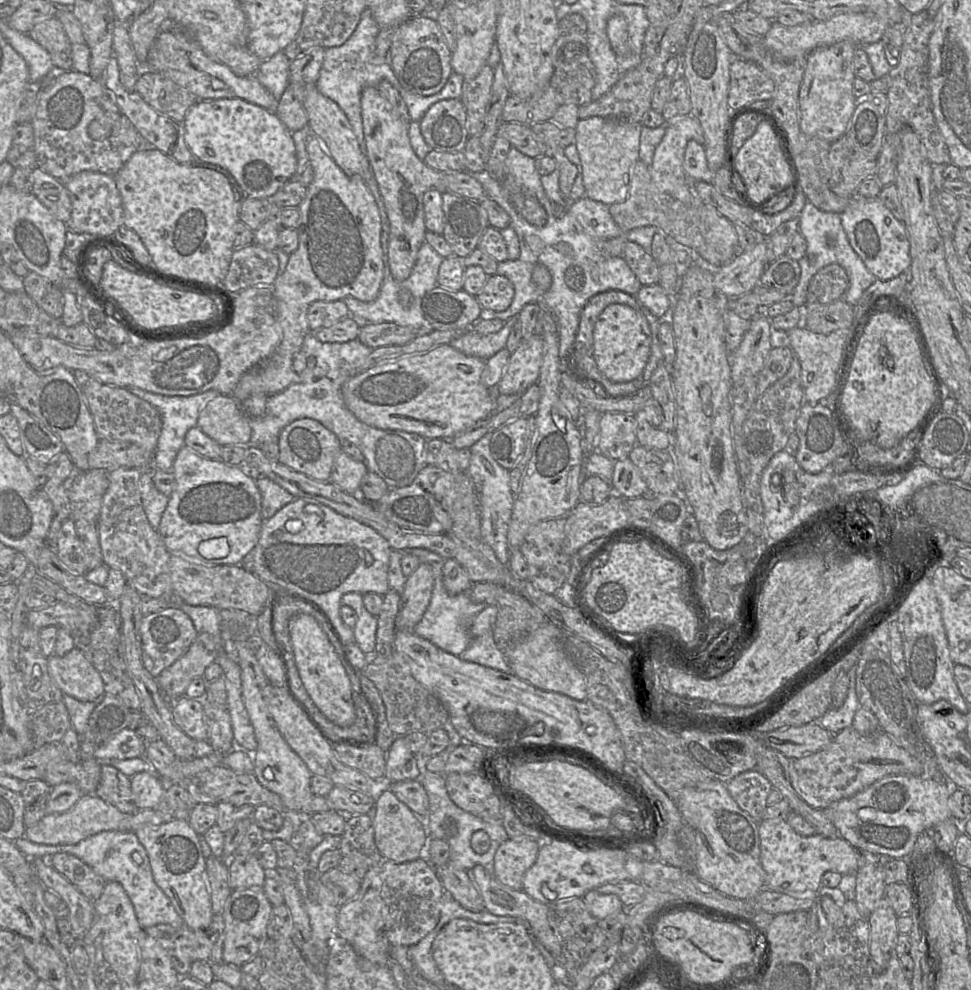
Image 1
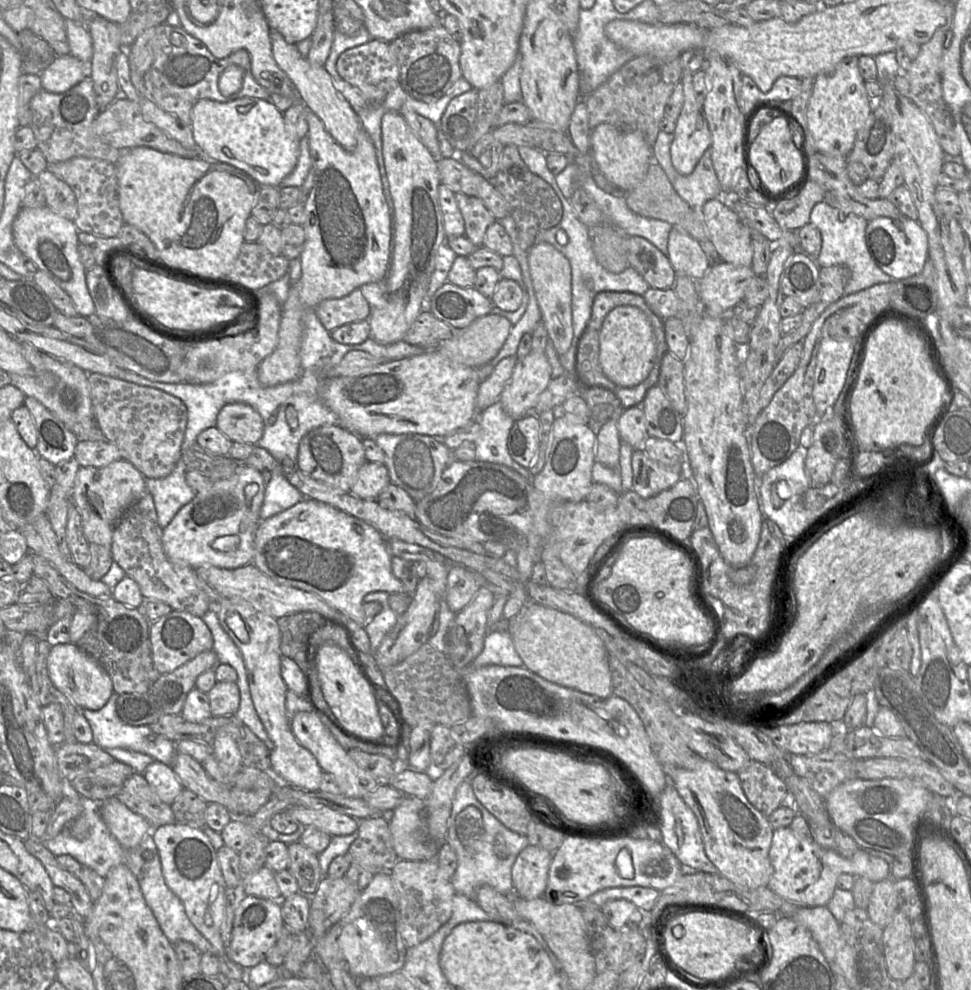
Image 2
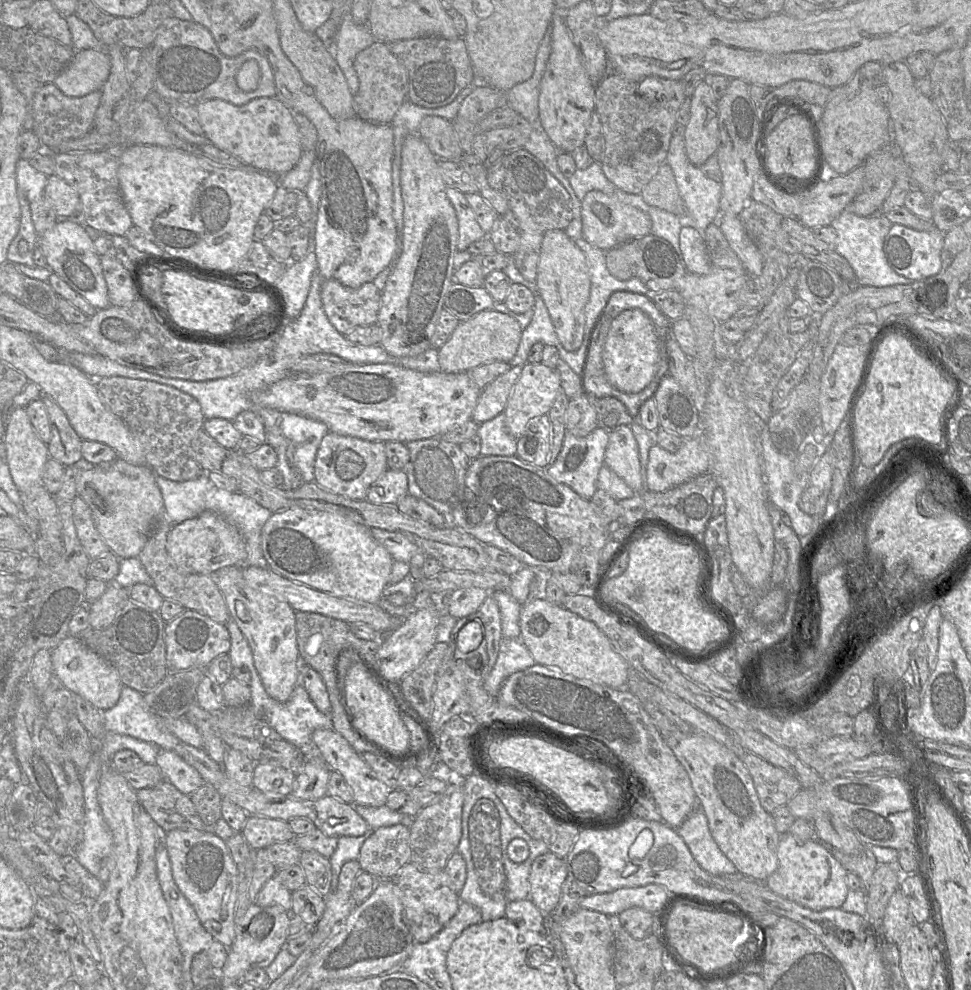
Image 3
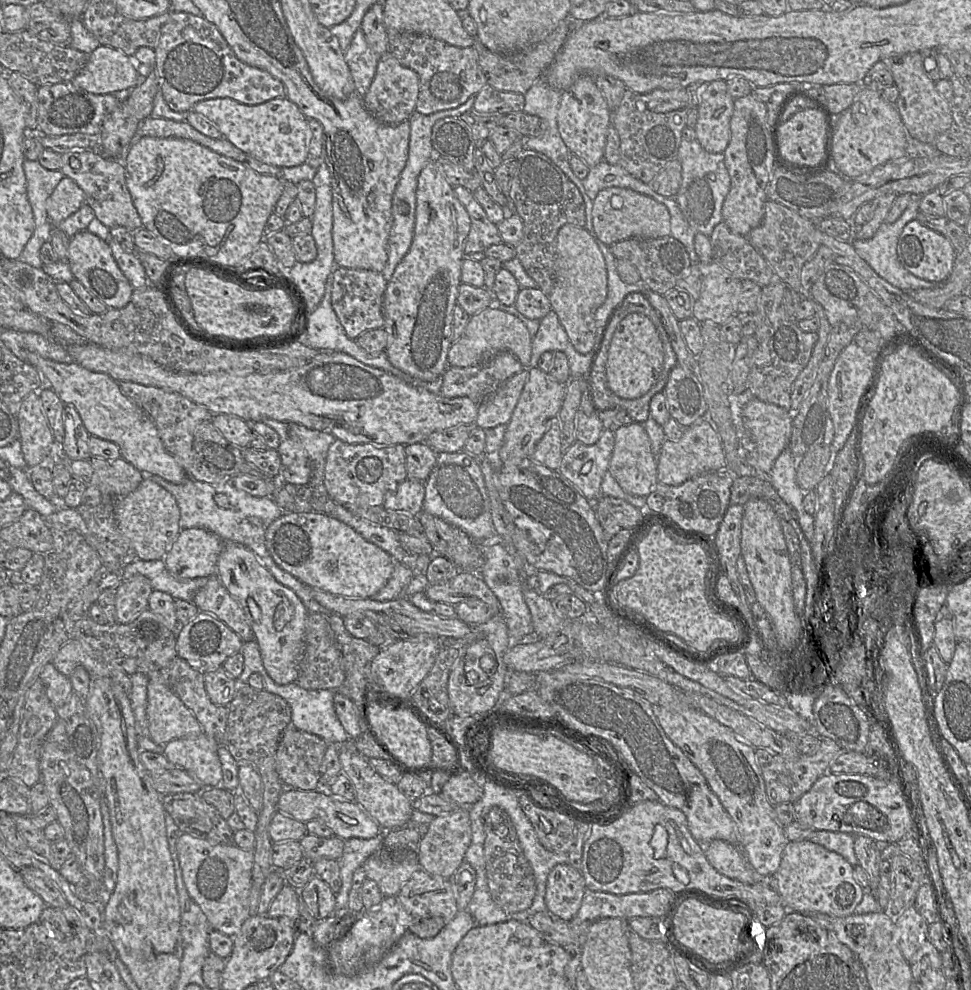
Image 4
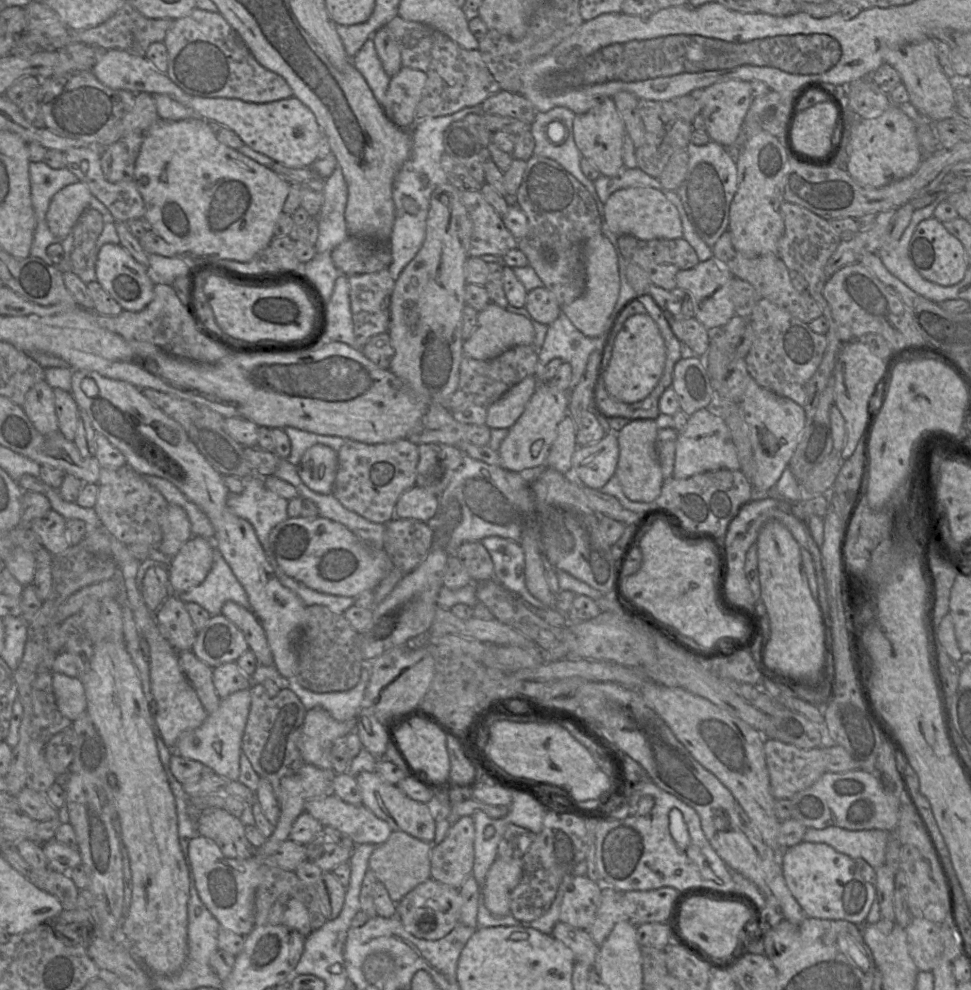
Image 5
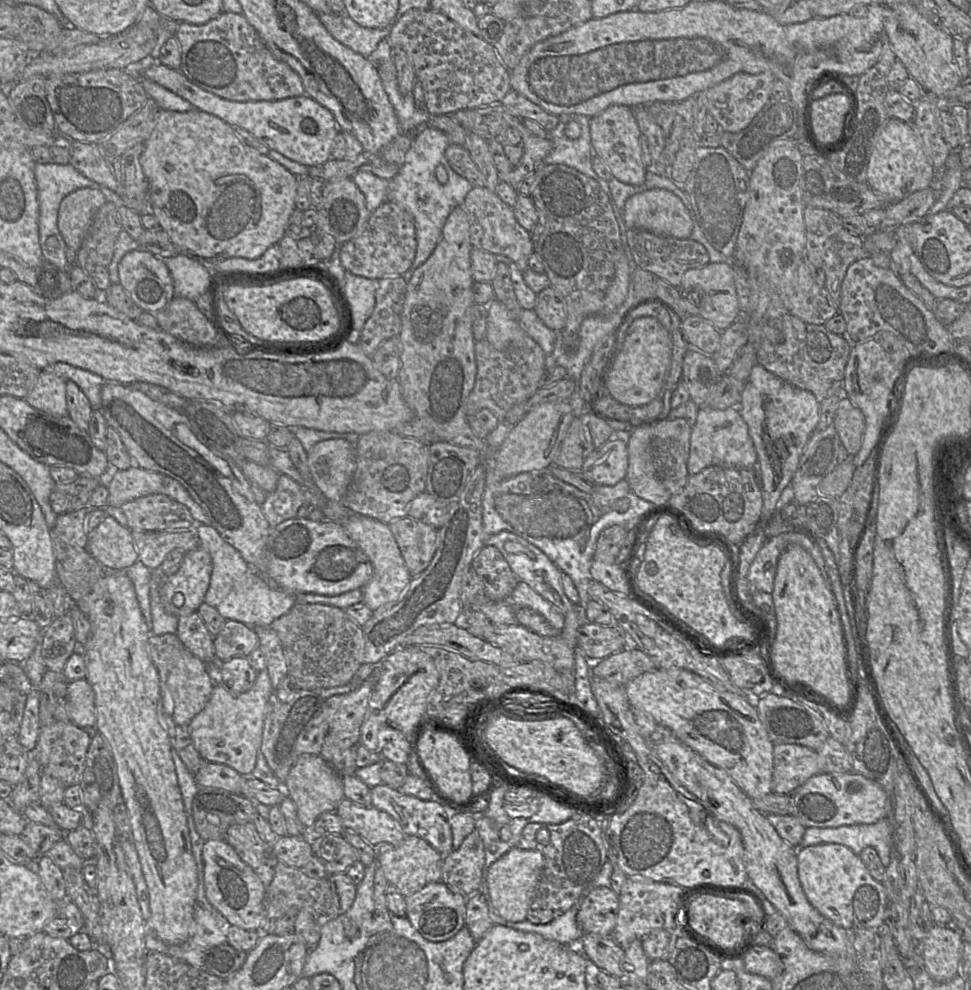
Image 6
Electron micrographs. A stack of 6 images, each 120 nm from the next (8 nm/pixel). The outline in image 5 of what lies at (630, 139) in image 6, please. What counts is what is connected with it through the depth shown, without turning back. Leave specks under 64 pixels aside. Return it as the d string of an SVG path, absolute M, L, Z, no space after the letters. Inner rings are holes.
M611 98L601 99L586 113L575 115L572 136L582 157L589 160L601 173L616 177L624 167L622 149L626 130L624 123Z

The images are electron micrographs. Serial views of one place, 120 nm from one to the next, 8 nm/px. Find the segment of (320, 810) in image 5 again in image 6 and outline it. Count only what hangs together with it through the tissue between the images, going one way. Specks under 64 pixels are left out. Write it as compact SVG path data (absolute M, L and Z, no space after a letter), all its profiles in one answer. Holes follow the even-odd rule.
M344 798L335 813L341 818L347 831L360 835L376 848L382 844L398 846L406 838L391 815L373 806L361 806Z

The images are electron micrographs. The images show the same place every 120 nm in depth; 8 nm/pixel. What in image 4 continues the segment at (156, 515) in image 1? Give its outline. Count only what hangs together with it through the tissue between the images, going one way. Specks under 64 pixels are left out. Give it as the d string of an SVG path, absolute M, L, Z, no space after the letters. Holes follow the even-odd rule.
M146 476L150 476L155 483L174 497L180 510L179 526L182 530L202 528L214 533L224 542L233 542L247 547L278 583L295 592L309 613L333 614L313 599L310 587L281 569L269 554L265 542L266 531L275 520L284 514L272 497L251 496L244 491L236 489L228 481L219 484L208 484L187 479L180 484L174 484L159 476ZM250 517L259 518L261 526L252 525L249 522Z

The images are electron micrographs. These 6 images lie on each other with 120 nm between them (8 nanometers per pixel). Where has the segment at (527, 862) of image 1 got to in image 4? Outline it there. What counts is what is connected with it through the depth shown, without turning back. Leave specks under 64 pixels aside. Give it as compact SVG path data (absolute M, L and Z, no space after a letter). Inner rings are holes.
M558 864L547 876L546 909L569 922L579 911L586 890L585 879L578 869Z

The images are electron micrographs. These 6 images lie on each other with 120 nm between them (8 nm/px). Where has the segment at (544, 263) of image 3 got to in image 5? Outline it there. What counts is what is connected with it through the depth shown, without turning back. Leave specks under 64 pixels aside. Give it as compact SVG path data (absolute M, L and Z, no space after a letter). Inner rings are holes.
M601 234L589 238L583 247L587 271L586 287L583 294L561 308L572 324L587 337L598 337L605 330L620 292L620 276L617 250L609 239Z

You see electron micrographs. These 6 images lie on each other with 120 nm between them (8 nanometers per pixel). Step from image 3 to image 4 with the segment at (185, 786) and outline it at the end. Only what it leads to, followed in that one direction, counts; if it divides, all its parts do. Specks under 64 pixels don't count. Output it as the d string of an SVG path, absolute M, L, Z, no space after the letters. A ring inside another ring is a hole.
M203 732L199 736L179 738L170 741L164 745L163 754L175 767L186 770L192 777L201 782L204 789L208 789L218 787L223 776L218 755L220 746L219 741Z

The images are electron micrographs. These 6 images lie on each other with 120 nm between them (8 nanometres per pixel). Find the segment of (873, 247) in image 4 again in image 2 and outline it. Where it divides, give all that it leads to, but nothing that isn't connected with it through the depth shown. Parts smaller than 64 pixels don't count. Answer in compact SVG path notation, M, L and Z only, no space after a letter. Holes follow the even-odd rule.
M825 202L816 204L810 215L810 224L821 233L822 246L815 261L820 267L843 265L850 270L850 279L844 288L844 295L857 293L877 284L895 281L884 273L871 258L866 246L868 221L855 214L845 214Z

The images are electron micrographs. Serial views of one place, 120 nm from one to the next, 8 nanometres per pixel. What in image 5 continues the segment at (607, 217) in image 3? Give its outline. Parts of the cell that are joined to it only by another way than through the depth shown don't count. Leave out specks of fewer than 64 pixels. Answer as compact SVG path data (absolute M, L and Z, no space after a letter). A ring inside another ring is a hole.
M631 187L611 194L603 204L603 222L616 236L631 235L640 240L682 238L683 229L676 207L654 188Z

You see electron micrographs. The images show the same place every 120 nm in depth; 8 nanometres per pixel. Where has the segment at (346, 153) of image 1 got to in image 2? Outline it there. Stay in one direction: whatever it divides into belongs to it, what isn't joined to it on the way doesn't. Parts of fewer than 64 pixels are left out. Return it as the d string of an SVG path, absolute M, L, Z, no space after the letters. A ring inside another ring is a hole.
M271 31L272 55L278 67L286 73L297 88L301 101L314 112L323 122L326 130L331 136L347 151L353 151L357 145L360 122L349 102L335 89L330 74L323 66L311 64L306 57L303 57L295 44L288 44L281 34Z

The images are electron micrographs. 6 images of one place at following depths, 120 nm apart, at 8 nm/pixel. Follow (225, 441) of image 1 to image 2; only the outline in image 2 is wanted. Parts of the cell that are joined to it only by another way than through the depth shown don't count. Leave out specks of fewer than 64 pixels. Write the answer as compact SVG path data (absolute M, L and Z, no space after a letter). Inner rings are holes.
M229 403L218 413L215 427L232 442L257 445L264 431L261 415L245 403Z

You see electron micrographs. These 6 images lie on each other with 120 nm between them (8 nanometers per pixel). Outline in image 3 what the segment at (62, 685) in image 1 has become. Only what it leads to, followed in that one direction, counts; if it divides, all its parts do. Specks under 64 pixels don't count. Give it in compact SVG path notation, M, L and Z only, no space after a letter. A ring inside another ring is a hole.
M69 636L64 639L55 649L50 651L54 677L74 694L83 697L95 708L106 711L114 707L121 695L124 687L118 670L106 659L87 647L78 637Z

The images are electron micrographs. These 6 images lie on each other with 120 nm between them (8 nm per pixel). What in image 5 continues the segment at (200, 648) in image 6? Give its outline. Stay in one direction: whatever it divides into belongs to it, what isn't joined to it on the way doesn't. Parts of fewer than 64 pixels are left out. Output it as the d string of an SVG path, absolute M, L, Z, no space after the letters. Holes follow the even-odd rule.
M175 596L167 597L154 613L160 632L178 652L191 651L197 630L185 608Z

